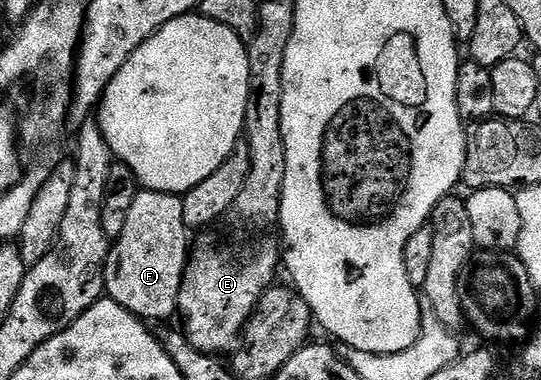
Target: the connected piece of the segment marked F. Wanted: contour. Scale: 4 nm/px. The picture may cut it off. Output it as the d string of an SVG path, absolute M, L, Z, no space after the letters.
M140 190L133 198L133 207L129 209L129 218L125 218L125 230L107 249L105 262L106 295L125 310L132 312L144 322L151 320L167 320L176 315L179 307L179 291L183 285L183 275L189 259L189 240L187 244L187 228L183 211L183 196L174 192L148 192Z

